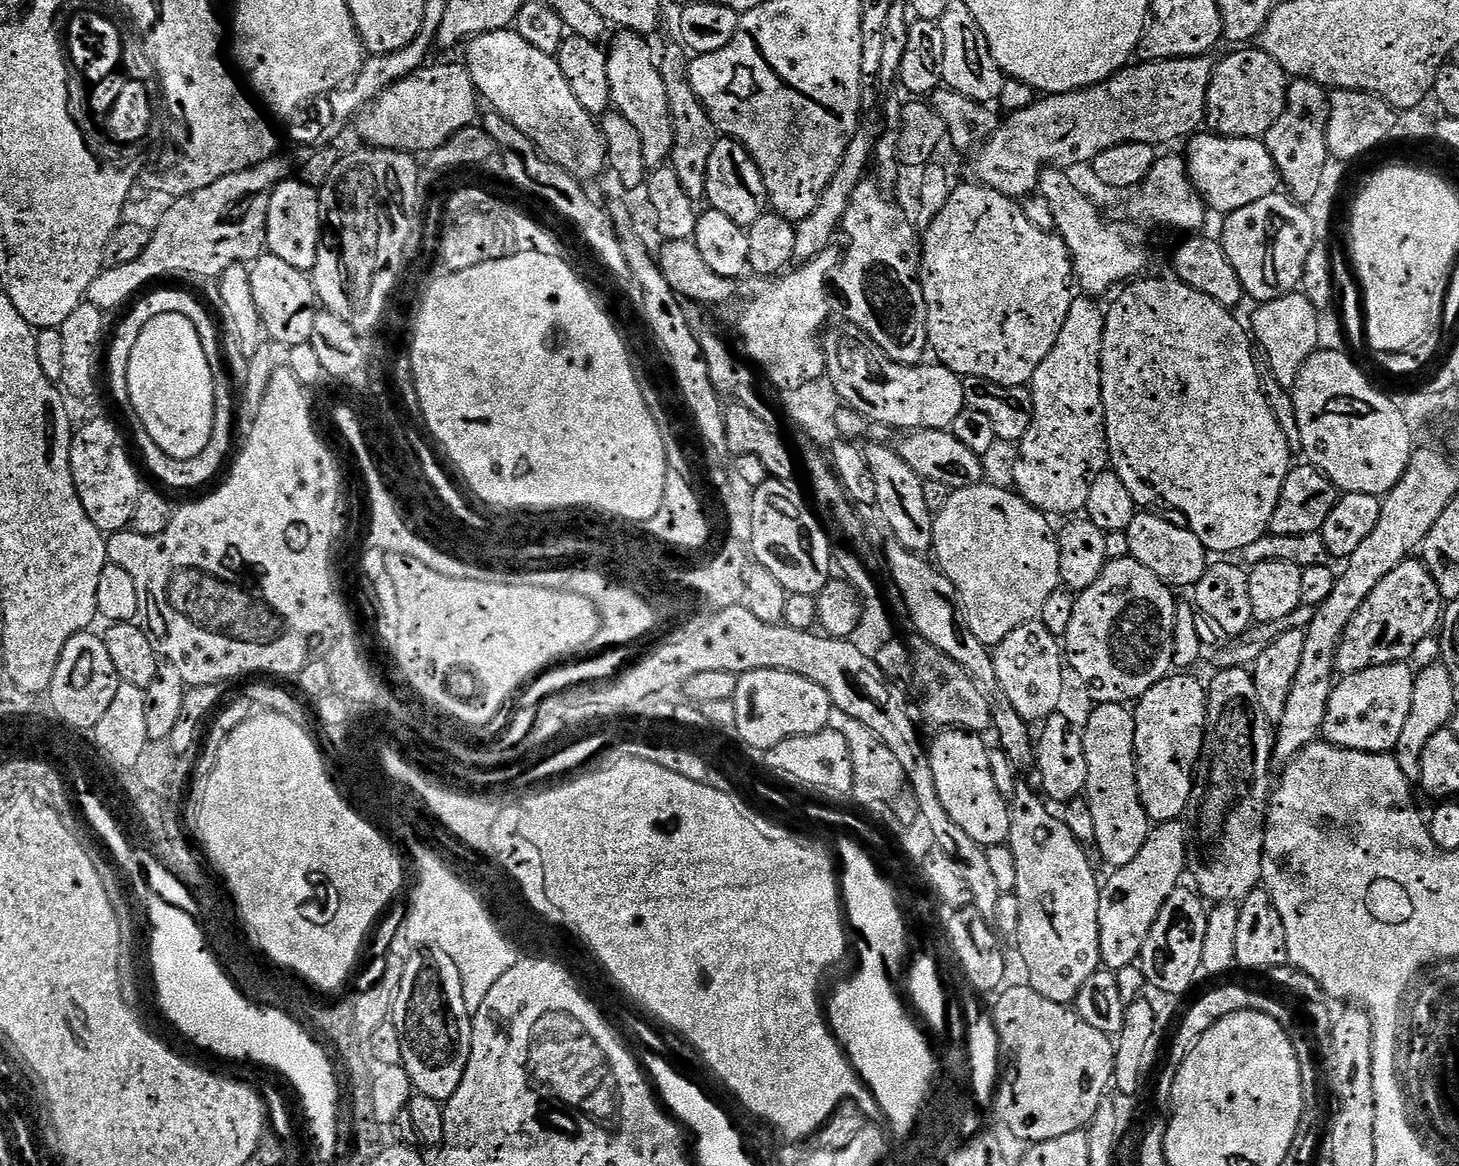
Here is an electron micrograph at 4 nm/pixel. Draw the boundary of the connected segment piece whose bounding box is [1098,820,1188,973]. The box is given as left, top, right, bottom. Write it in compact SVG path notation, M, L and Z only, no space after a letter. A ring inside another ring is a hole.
M1180 820L1156 824L1146 838L1146 846L1126 866L1113 868L1103 881L1098 902L1098 950L1101 965L1109 972L1121 972L1126 966L1137 963L1146 934L1158 918L1166 898L1181 887L1188 866L1186 827Z

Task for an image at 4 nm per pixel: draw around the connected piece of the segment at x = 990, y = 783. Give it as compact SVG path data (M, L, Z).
M940 730L927 745L930 770L934 774L934 786L938 788L938 798L946 808L946 814L974 838L983 848L998 848L1008 843L1010 834L1009 801L998 794L994 786L994 774L990 774L989 745L984 745L985 737L975 732L963 730Z

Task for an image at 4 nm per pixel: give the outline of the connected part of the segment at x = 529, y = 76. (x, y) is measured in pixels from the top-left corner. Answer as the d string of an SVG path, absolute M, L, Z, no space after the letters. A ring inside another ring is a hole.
M506 28L472 37L467 41L467 48L466 67L472 75L479 95L491 111L497 112L502 118L518 126L518 130L522 130L526 138L536 143L536 147L543 152L547 160L562 166L577 180L589 182L588 180L594 179L600 171L605 171L608 154L601 125L589 114L586 106L582 106L582 102L574 98L574 90L570 90L570 82L566 74L562 74L562 66L555 55L538 50L538 46L530 46L526 38Z

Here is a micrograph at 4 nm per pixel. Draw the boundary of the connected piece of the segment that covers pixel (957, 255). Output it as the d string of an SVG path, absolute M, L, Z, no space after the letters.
M979 182L971 183L972 184L960 185L957 183L955 187L953 187L952 193L949 196L949 201L946 202L946 206L944 206L942 212L934 218L932 224L926 228L926 231L922 236L922 251L920 254L920 285L924 291L926 306L928 307L928 346L933 353L936 351L935 359L939 361L939 363L956 372L957 375L961 377L973 376L974 378L986 378L990 382L998 382L1002 386L1018 386L1019 388L1022 388L1031 385L1034 374L1038 370L1038 366L1042 366L1042 362L1046 358L1046 354L1050 354L1050 350L1054 346L1054 342L1058 342L1058 334L1062 330L1062 322L1066 322L1066 314L1070 314L1070 306L1074 299L1074 273L1072 271L1073 259L1064 239L1062 239L1055 231L1047 232L1038 226L1034 226L1034 222L1030 222L1030 218L1026 218L1026 214L1021 208L1021 205L1017 203L1013 197L1002 194L998 190L988 187L986 184L981 184Z

